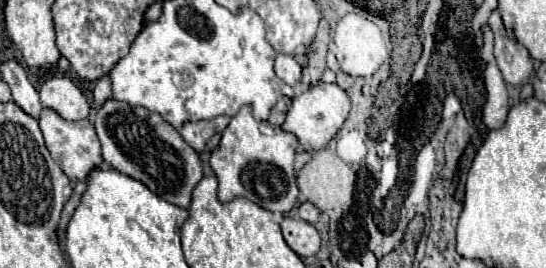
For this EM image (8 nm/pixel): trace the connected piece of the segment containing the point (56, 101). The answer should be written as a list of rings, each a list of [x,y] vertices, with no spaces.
[[[54,75],[40,87],[40,103],[46,109],[56,111],[66,121],[78,121],[88,119],[90,105],[86,103],[86,97],[78,85],[70,77]]]

